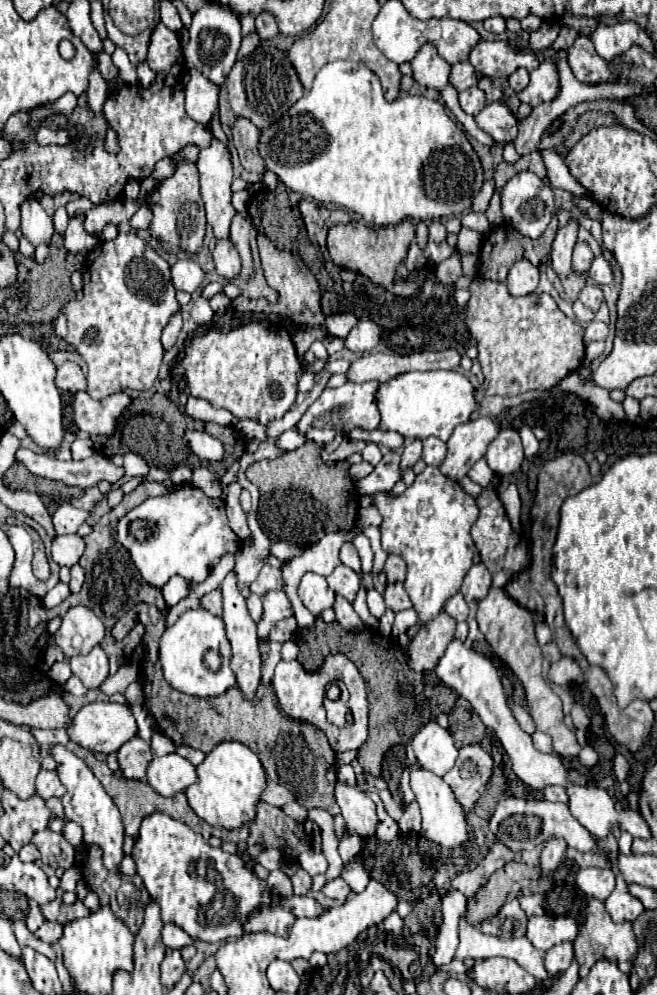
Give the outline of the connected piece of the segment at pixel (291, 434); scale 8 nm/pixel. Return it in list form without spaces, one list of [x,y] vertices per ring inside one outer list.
[[[296,428],[286,430],[286,432],[278,438],[278,446],[280,446],[282,450],[296,450],[296,448],[300,448],[300,446],[306,444],[306,442],[308,442],[308,438],[304,438],[304,434],[300,434]]]

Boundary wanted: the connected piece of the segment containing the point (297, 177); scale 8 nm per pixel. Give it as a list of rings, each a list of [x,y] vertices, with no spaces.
[[[350,60],[326,64],[316,74],[314,86],[276,124],[262,130],[260,154],[266,168],[278,174],[288,190],[310,196],[318,203],[352,210],[370,226],[392,226],[406,218],[420,222],[470,212],[472,200],[484,184],[480,158],[440,102],[412,94],[386,102],[378,76],[360,62]]]

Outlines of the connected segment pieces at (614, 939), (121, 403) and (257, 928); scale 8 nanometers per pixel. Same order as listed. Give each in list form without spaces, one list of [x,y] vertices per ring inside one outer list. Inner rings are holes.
[[[590,900],[588,908],[586,908],[586,922],[580,928],[578,938],[574,940],[574,952],[580,962],[580,978],[584,978],[590,972],[590,968],[594,966],[594,962],[600,958],[608,958],[608,960],[616,960],[616,962],[634,962],[636,950],[638,950],[638,946],[636,946],[636,936],[632,932],[632,924],[630,922],[614,924],[612,918],[608,916],[604,904],[598,900]]]
[[[78,392],[74,398],[74,422],[78,430],[86,430],[96,436],[112,436],[116,420],[132,398],[126,392],[112,394],[104,400],[94,400],[86,392]]]
[[[272,906],[272,908],[262,908],[260,912],[252,914],[250,920],[244,924],[244,930],[246,932],[270,932],[270,934],[286,938],[294,920],[296,916],[288,908]]]

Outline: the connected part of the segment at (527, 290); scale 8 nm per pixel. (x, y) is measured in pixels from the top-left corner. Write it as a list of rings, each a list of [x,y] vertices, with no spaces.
[[[526,258],[518,260],[510,272],[508,272],[508,278],[506,278],[506,286],[508,286],[508,292],[512,296],[526,296],[526,294],[532,294],[538,286],[538,268],[532,266]]]

